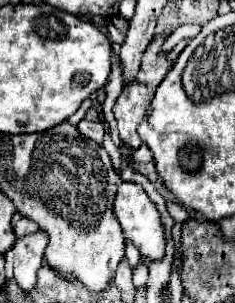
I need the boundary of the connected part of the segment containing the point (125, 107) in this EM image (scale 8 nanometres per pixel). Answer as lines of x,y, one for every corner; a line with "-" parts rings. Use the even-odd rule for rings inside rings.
154,36
154,40
152,40
152,42
148,44
148,48
146,48
146,54
142,56
140,72
136,74
136,78
134,78
130,84
126,84
126,88
122,90
118,102
114,104
114,118
116,118
116,122
118,122
120,138
122,138
122,142
128,144
132,150
136,150
136,148
142,144
140,138
138,138
138,134
136,134
136,128
138,128
138,124
142,122
142,118
146,116
148,106
150,106
150,102
152,102
152,98
154,98
154,92
156,92
158,84
164,80
164,76
166,76
168,70
172,68
172,62
166,58
166,52
162,52
162,44
166,42
166,38
168,38
168,36
-
156,52
162,52
162,56
158,56

